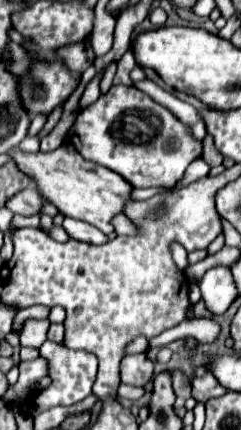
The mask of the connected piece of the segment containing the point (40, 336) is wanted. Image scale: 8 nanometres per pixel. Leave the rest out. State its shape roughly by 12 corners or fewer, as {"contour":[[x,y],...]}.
{"contour":[[28,319],[18,333],[22,347],[46,341],[48,319]]}

